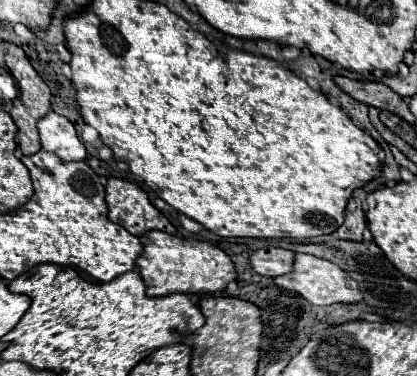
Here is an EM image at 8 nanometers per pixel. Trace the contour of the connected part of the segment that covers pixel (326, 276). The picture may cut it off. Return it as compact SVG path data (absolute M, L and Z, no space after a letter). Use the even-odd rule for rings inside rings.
M295 253L295 261L293 261L293 271L291 275L281 275L273 279L279 287L289 289L299 293L301 297L305 297L311 305L333 305L333 303L355 303L361 301L361 291L357 287L357 281L349 277L347 271L343 271L341 267L337 267L335 263L327 261L327 259L319 259L307 253Z

